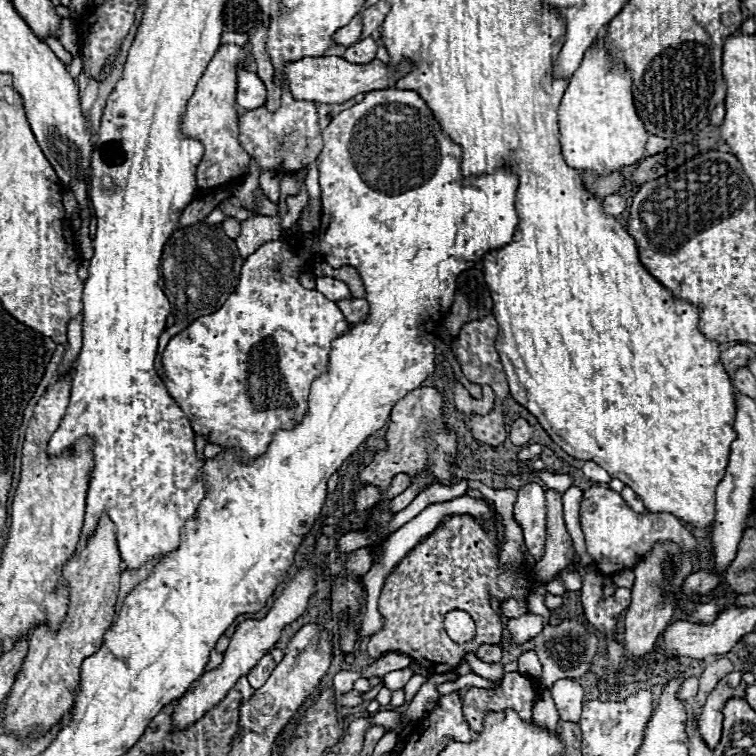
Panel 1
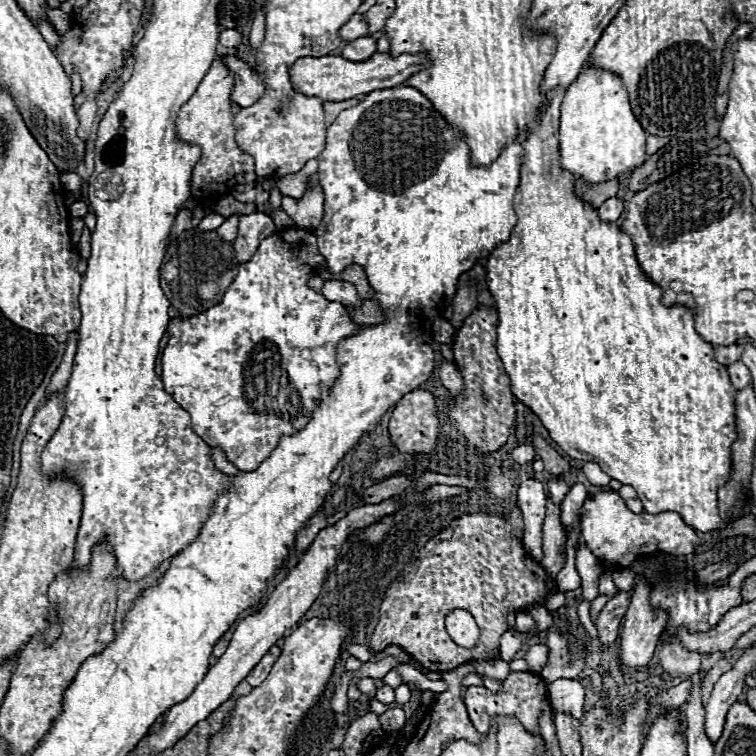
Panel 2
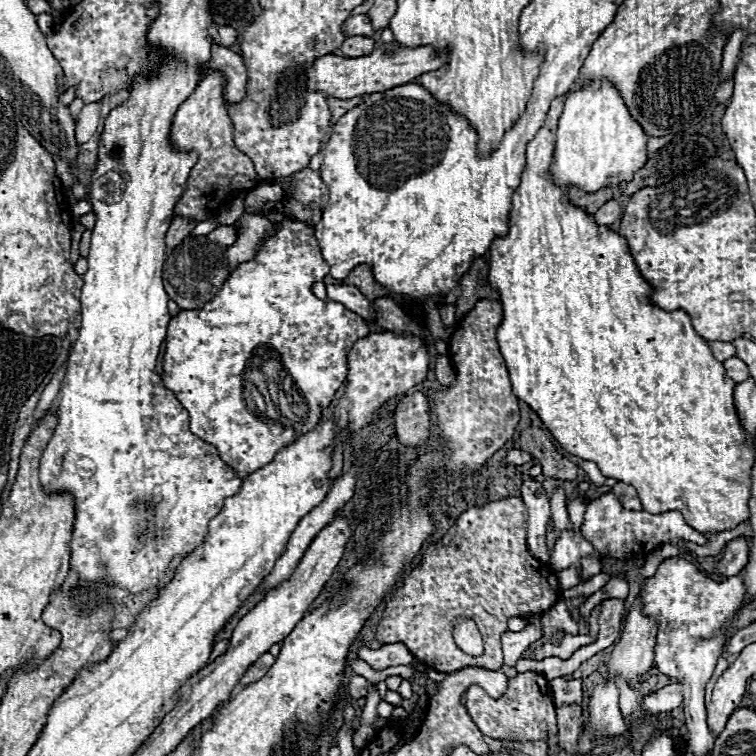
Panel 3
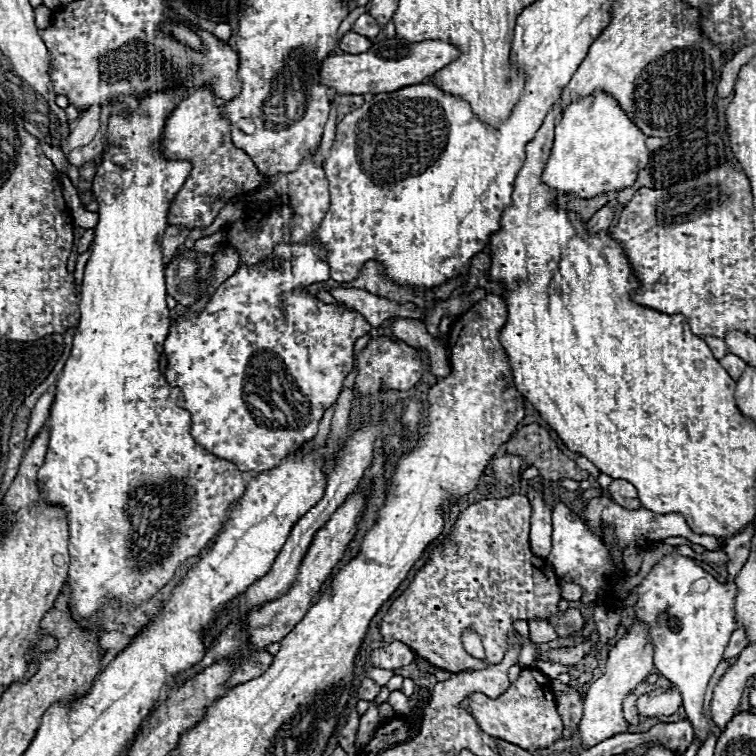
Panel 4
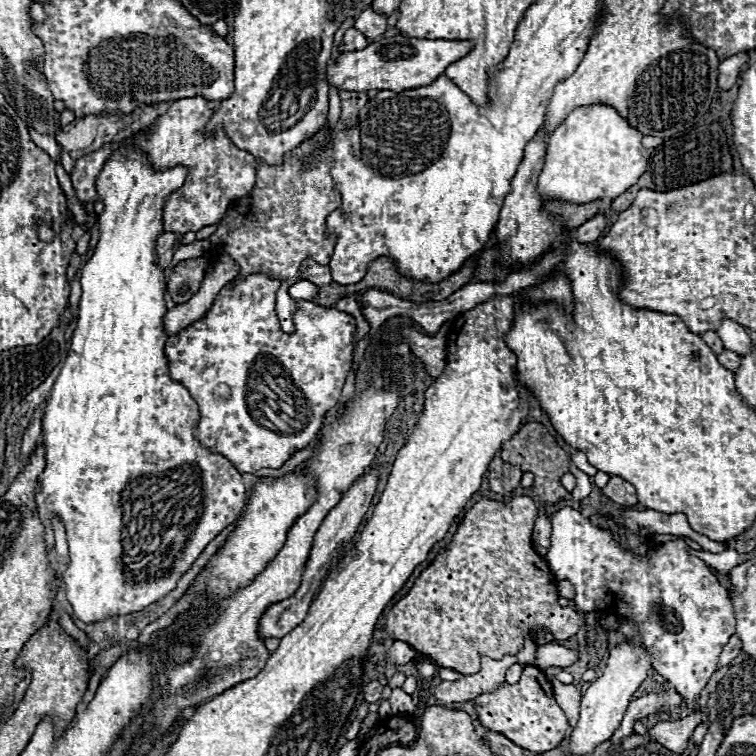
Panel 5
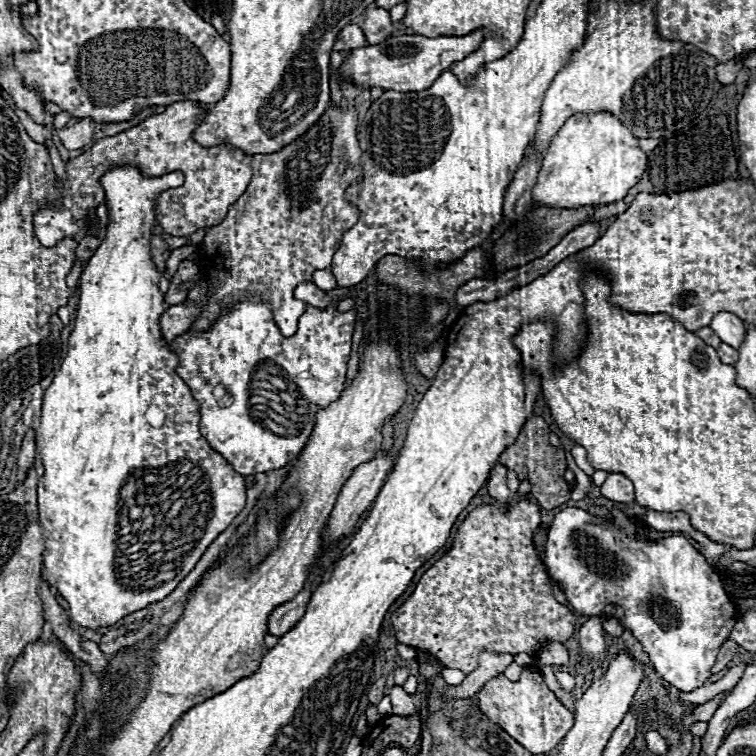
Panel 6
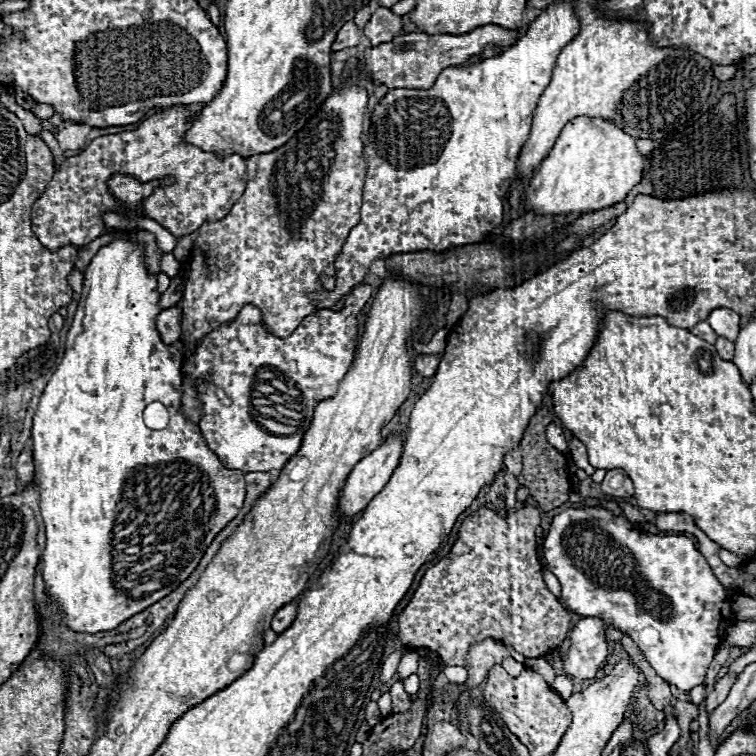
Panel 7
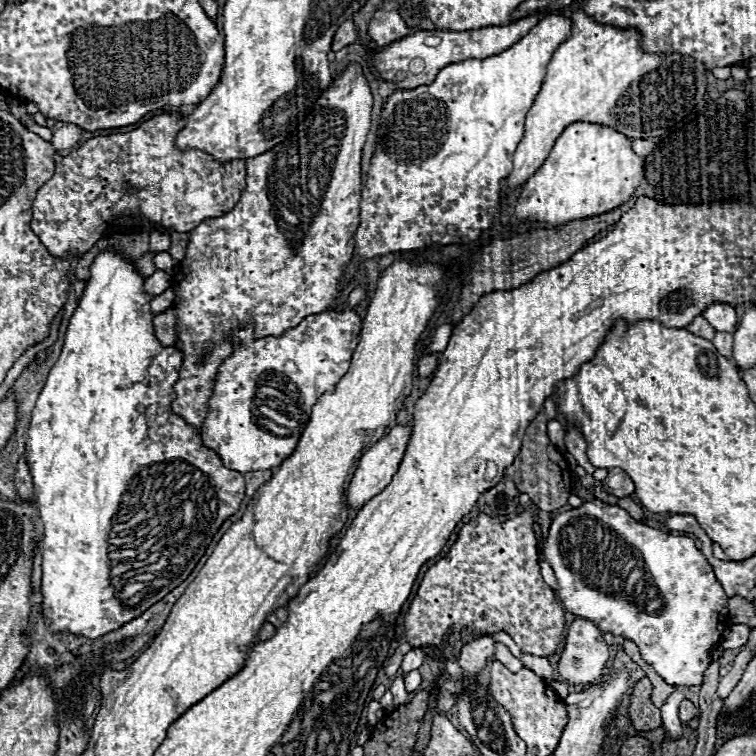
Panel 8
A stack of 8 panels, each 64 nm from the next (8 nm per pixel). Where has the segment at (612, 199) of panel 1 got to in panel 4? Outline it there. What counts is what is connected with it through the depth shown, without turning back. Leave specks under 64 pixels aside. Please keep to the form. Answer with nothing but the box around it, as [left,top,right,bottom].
[588,204,614,234]

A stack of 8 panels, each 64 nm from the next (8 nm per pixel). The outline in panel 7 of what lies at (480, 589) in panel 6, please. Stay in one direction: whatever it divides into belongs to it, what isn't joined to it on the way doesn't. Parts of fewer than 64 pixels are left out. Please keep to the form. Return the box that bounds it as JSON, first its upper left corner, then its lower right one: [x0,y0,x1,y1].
[398,504,570,666]

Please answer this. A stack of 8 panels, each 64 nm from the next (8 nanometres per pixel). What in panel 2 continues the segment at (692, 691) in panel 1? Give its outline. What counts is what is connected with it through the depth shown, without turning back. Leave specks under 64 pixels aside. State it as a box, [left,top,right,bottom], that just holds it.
[650,680,692,706]

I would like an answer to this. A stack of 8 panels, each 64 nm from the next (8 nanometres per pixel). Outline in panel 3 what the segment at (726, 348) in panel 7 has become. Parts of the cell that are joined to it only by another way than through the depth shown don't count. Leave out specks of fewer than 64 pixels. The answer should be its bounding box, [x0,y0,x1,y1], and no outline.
[724,358,748,384]

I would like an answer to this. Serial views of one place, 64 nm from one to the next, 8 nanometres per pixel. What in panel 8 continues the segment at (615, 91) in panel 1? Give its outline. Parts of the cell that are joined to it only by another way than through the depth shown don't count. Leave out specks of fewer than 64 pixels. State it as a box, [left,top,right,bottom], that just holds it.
[516,122,644,228]

